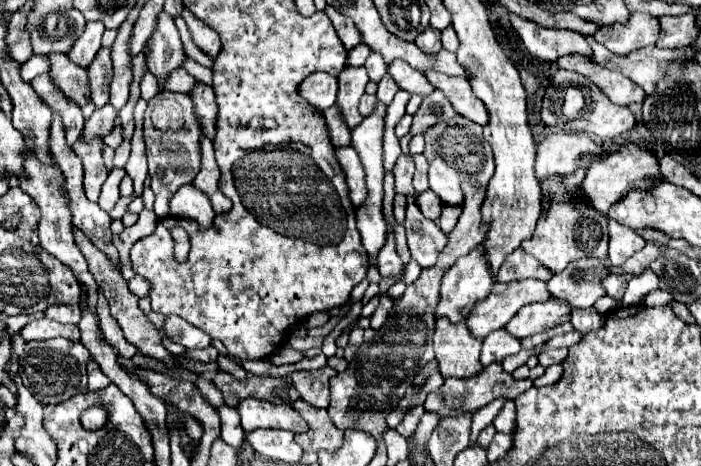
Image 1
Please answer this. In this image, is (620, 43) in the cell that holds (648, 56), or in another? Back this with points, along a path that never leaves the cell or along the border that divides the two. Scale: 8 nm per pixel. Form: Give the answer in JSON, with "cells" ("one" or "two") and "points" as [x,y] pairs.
{"cells":"two","points":[[594,35],[597,43],[603,44],[609,51],[615,52],[620,56],[627,56],[630,52],[650,44],[656,45]]}

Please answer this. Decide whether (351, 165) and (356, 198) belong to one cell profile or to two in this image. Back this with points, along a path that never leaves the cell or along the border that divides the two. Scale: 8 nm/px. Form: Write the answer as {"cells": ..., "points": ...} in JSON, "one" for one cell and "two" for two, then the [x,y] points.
{"cells":"one","points":[[359,182]]}

